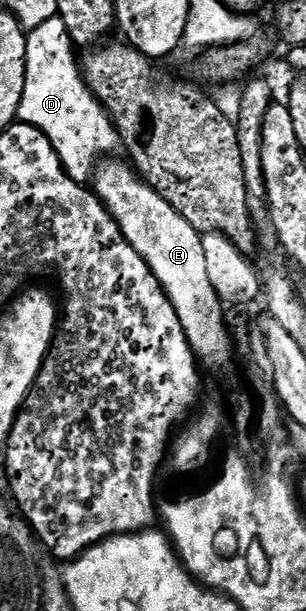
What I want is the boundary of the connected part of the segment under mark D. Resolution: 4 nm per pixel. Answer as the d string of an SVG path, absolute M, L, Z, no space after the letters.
M59 16L28 32L26 41L25 90L18 106L18 120L41 129L50 139L69 177L78 183L92 180L99 158L120 148L119 133L86 85L75 46Z

